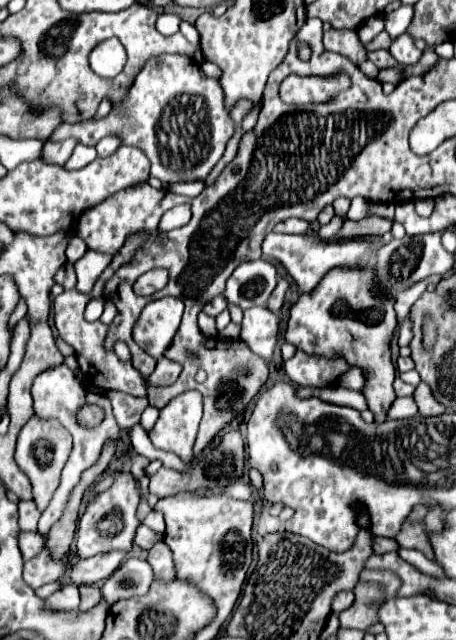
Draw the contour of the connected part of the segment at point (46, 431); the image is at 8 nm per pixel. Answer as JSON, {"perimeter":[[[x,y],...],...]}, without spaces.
{"perimeter":[[[32,416],[20,430],[16,446],[16,462],[32,482],[34,500],[40,510],[44,510],[50,504],[56,488],[60,486],[60,474],[66,466],[70,452],[72,452],[72,436],[66,432],[66,428],[56,424],[56,420],[40,420],[38,416]]]}

